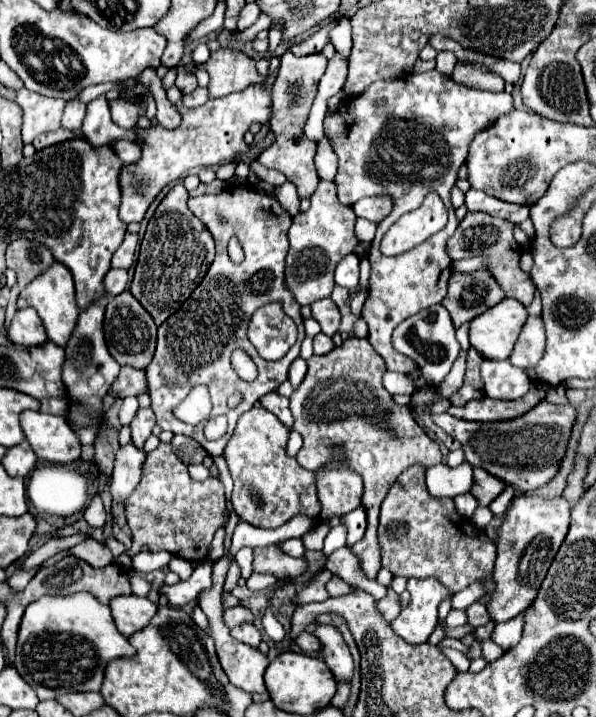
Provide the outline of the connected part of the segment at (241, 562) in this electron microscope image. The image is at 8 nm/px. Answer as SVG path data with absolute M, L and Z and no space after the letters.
M242 548L236 554L236 562L242 570L242 578L248 578L252 574L252 548Z

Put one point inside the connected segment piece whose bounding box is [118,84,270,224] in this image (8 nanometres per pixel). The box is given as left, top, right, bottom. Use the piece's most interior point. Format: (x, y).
(213, 133)

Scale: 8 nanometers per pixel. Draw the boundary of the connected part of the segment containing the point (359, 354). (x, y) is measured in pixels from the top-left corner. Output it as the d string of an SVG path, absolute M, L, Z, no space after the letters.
M348 338L340 348L334 348L332 352L324 356L312 356L308 360L308 372L302 384L294 390L290 396L290 410L294 416L294 430L304 438L304 446L300 448L296 460L310 470L316 470L324 466L334 456L334 446L340 446L344 450L348 468L358 472L364 480L364 496L362 504L368 512L368 530L364 538L350 546L352 554L358 556L360 568L368 580L376 580L380 564L380 546L378 546L378 525L382 500L386 498L390 486L396 482L400 472L404 472L412 464L422 464L426 468L438 464L442 460L438 444L426 436L426 432L418 426L418 422L412 416L412 406L398 406L392 400L392 394L382 386L382 376L386 372L386 364L378 354L374 354L374 348L366 338Z

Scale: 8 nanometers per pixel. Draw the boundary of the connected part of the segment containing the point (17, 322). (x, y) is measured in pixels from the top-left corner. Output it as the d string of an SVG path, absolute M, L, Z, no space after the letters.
M18 310L10 324L10 340L22 346L44 346L48 336L40 316L34 310Z

